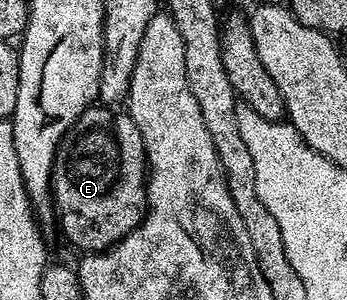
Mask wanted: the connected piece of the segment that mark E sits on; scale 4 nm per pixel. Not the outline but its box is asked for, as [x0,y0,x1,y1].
[51,106,147,253]

